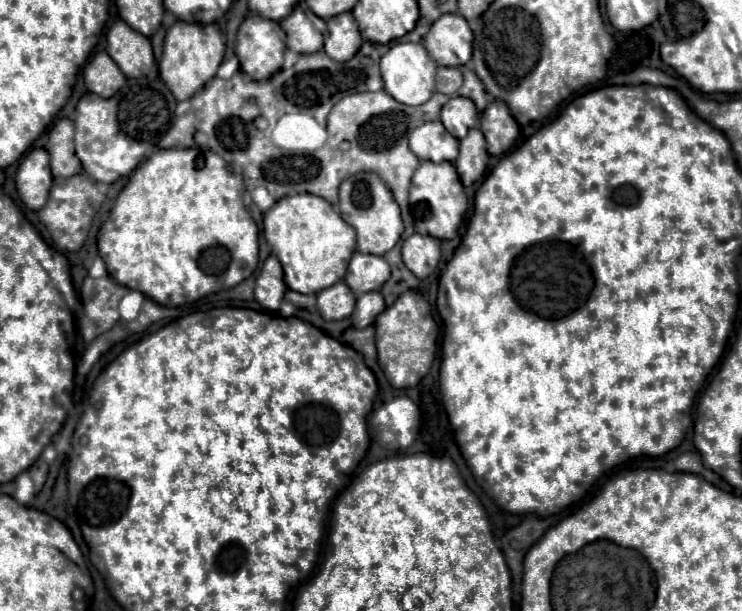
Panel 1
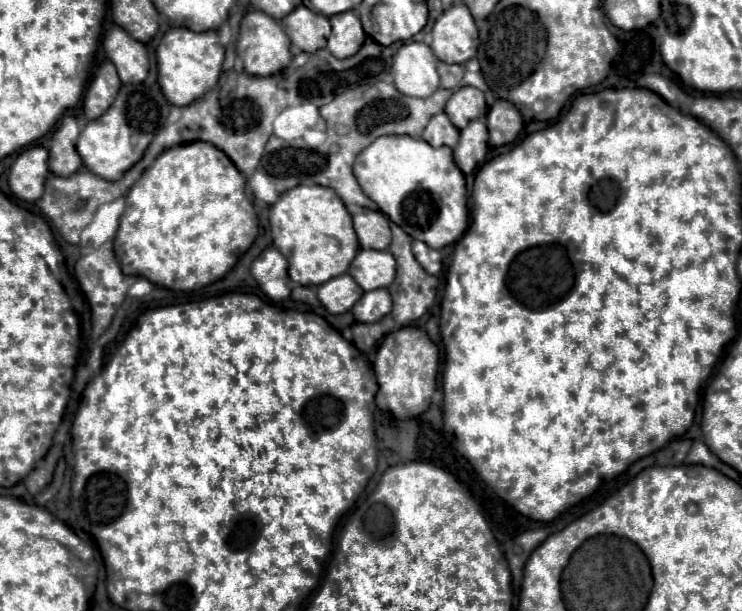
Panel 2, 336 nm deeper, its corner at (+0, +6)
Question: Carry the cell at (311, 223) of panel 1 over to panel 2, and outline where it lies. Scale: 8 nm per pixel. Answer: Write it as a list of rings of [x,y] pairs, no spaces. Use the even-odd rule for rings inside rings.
[[[296,186],[288,190],[270,208],[270,226],[274,246],[288,258],[288,270],[294,272],[290,278],[302,286],[320,286],[344,274],[360,250],[352,216],[332,188]]]

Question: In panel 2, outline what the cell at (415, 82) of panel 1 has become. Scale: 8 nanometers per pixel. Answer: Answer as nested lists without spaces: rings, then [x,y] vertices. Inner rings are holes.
[[[406,42],[394,54],[394,86],[408,96],[426,98],[438,90],[438,58],[424,42]]]

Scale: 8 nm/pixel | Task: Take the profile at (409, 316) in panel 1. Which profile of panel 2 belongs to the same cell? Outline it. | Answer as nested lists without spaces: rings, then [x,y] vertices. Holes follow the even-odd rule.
[[[404,326],[400,330],[390,332],[382,340],[374,362],[374,374],[378,382],[376,394],[378,408],[388,410],[398,418],[412,418],[428,410],[430,398],[436,390],[438,362],[440,362],[438,346],[430,340],[426,330],[416,326]]]

